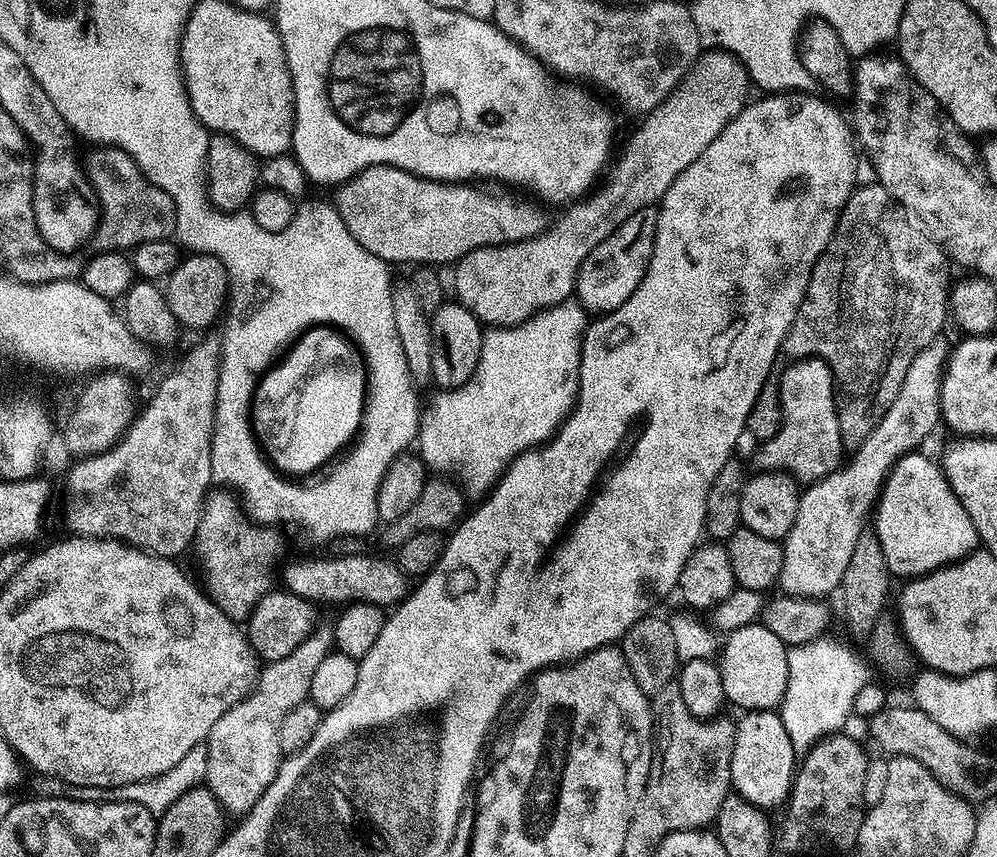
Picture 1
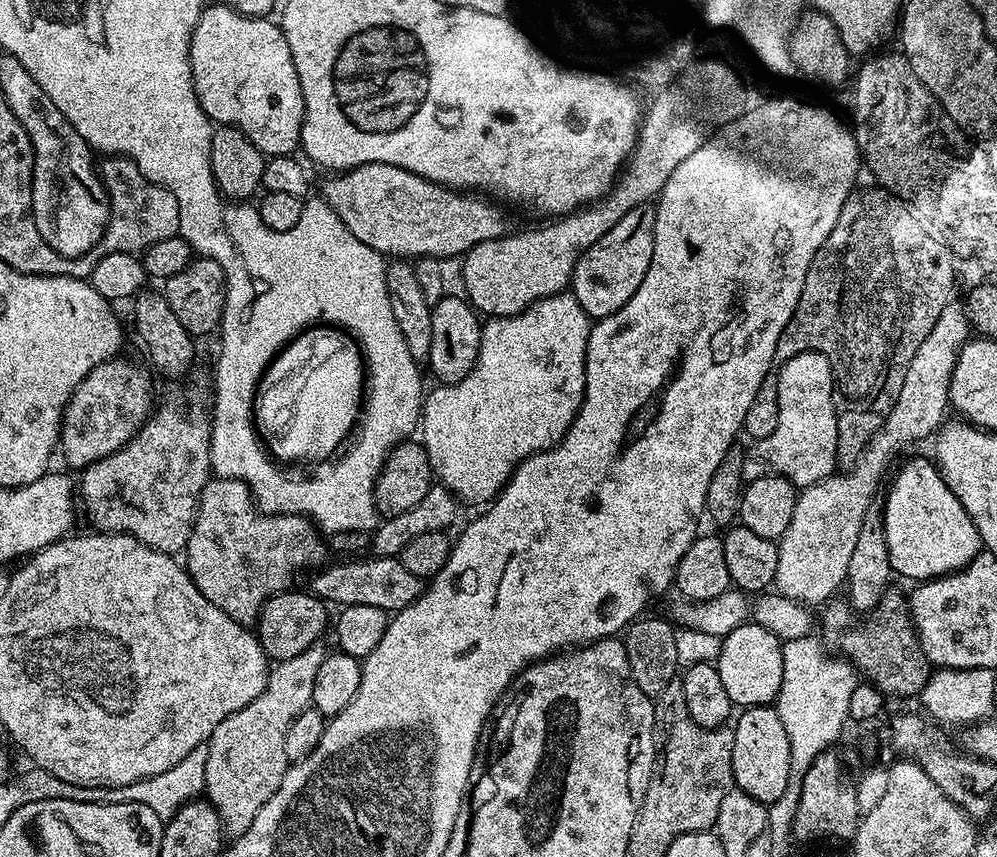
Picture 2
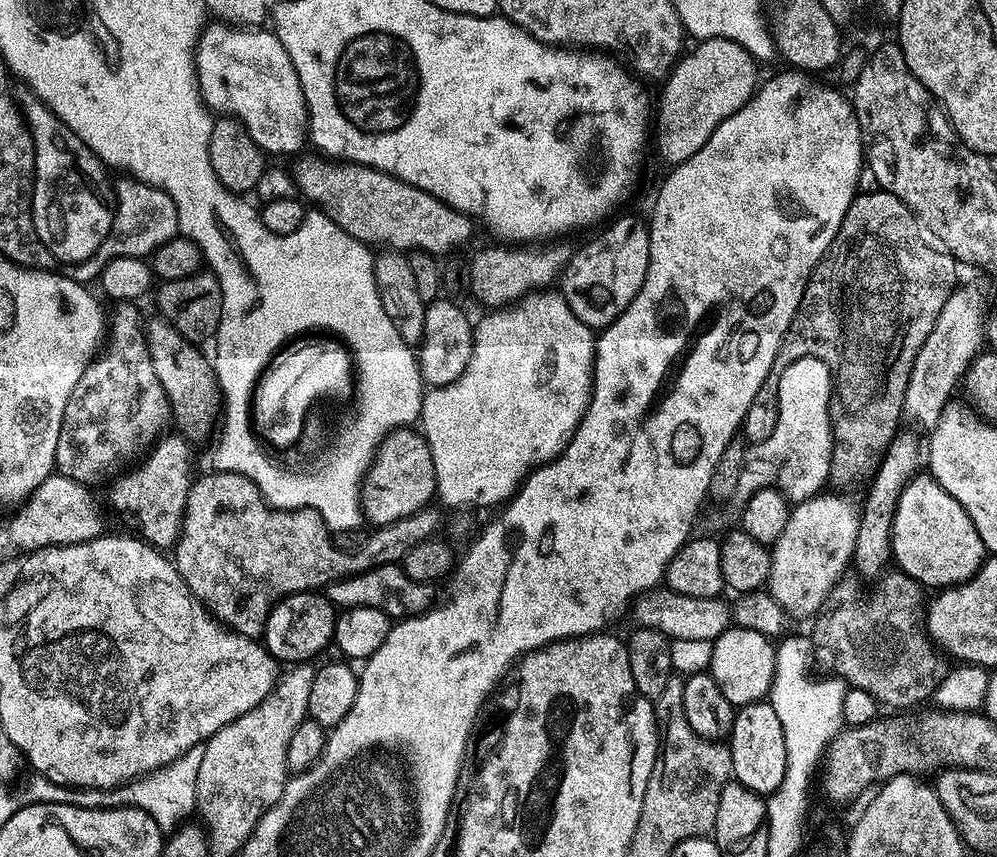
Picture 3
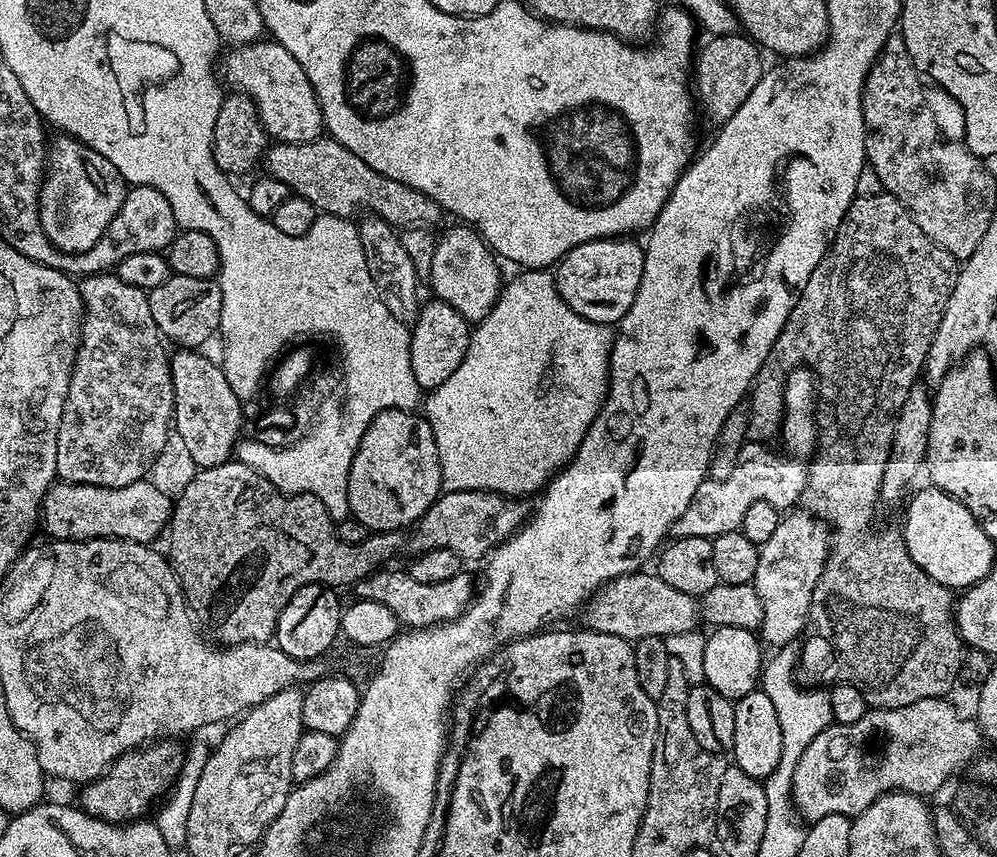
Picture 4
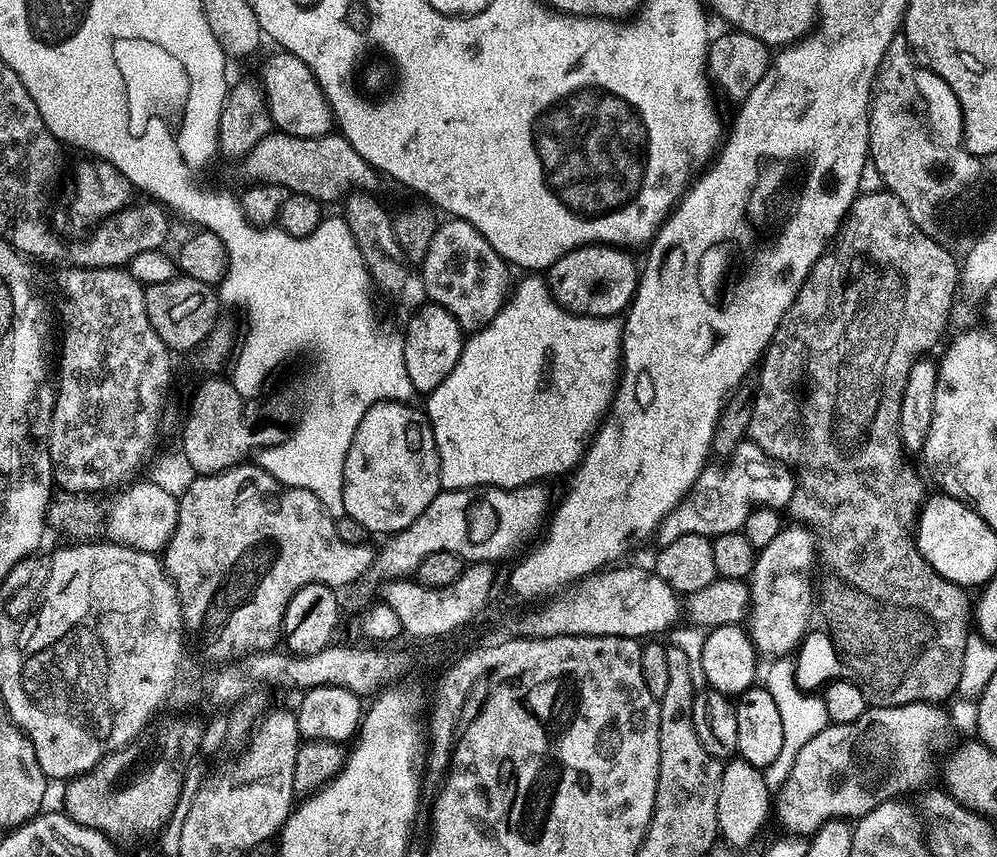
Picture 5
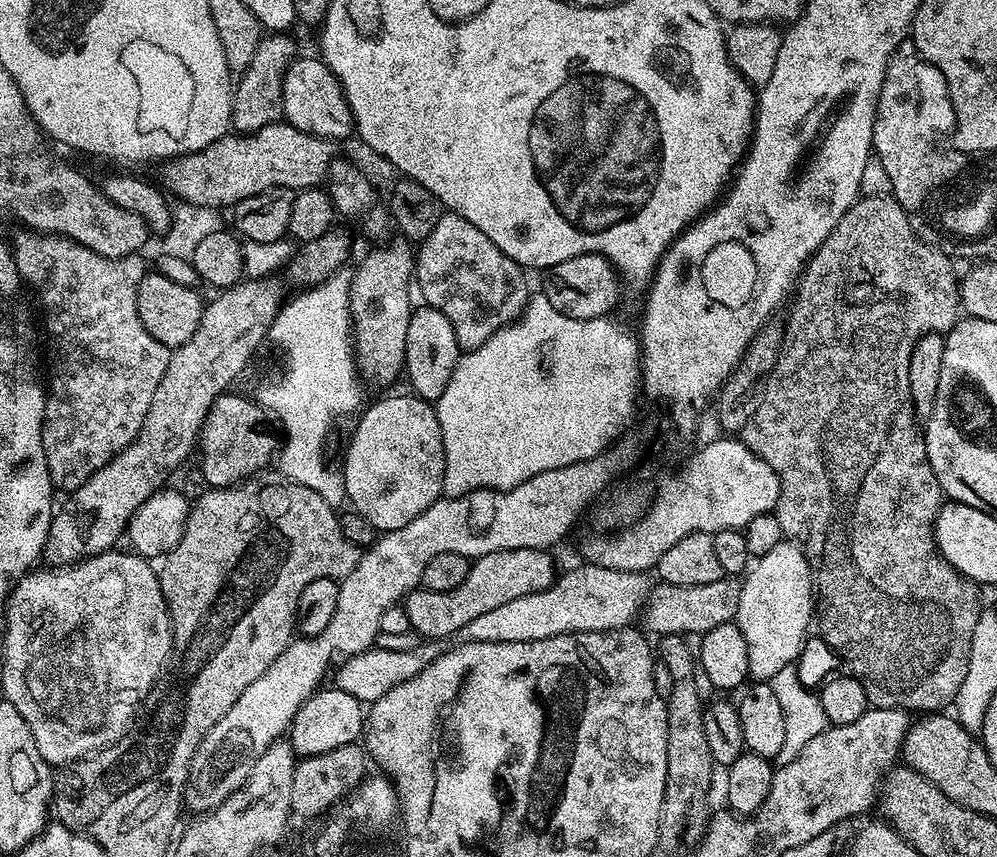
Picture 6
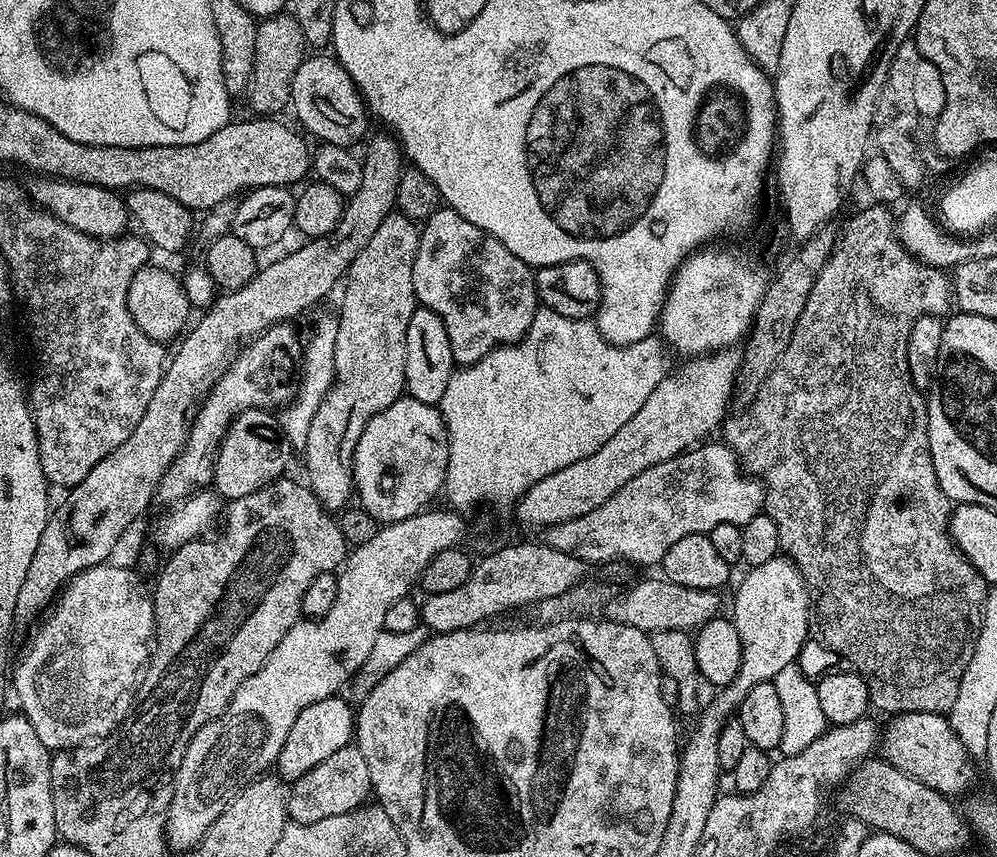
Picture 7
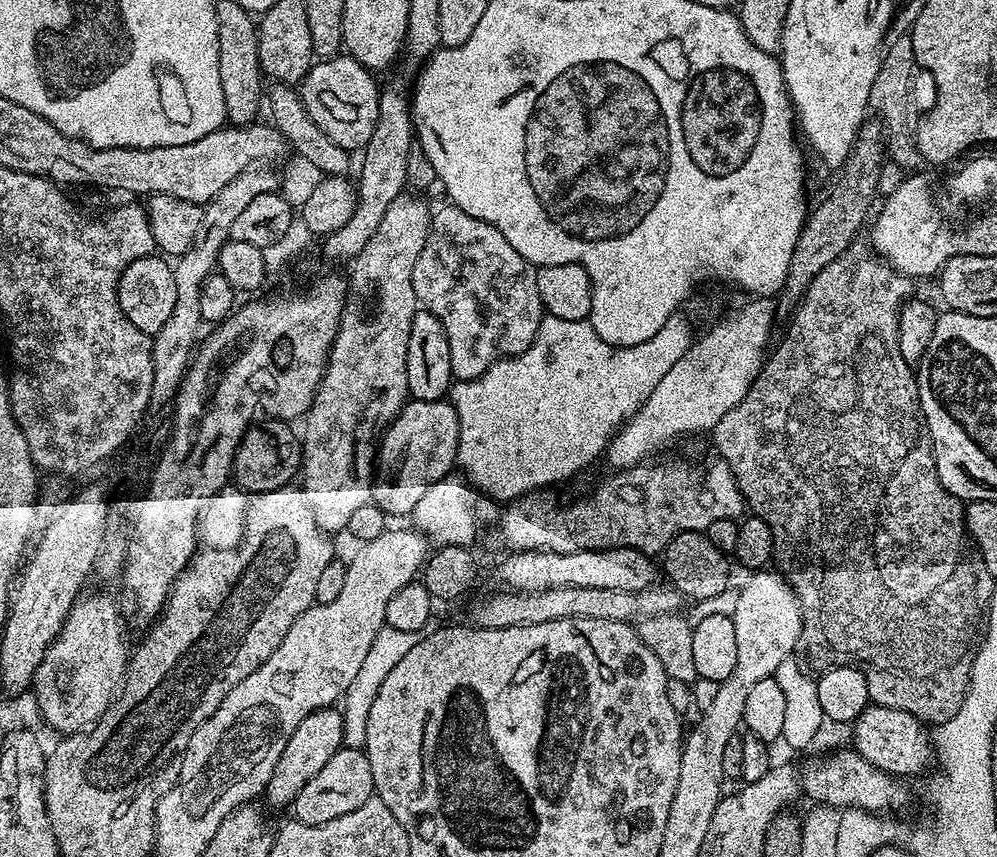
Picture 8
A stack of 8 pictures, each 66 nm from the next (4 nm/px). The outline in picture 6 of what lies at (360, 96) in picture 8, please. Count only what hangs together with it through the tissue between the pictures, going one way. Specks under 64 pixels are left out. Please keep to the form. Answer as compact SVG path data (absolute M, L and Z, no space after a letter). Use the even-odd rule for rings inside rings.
M319 58L293 60L284 75L282 102L283 119L298 130L311 132L314 136L322 136L325 140L333 142L340 142L343 136L353 135L352 111L346 102L343 90L340 89L338 78L334 78L334 74Z

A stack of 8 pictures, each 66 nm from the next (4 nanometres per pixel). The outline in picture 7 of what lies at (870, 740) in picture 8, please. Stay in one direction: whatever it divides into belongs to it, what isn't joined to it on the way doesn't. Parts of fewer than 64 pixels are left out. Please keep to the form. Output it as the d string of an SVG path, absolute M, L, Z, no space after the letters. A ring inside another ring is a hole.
M902 712L891 717L888 725L883 725L878 745L879 755L890 766L898 766L910 778L926 782L944 796L957 798L972 788L973 757L968 755L966 746L954 734L947 715L939 712Z

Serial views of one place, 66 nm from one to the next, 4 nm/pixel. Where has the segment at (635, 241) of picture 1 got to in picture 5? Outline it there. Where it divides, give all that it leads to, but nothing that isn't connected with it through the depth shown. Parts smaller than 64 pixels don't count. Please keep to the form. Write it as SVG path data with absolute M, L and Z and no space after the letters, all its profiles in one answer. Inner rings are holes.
M587 244L558 258L546 270L553 300L578 316L619 317L631 305L638 283L638 264L624 252L620 246Z

